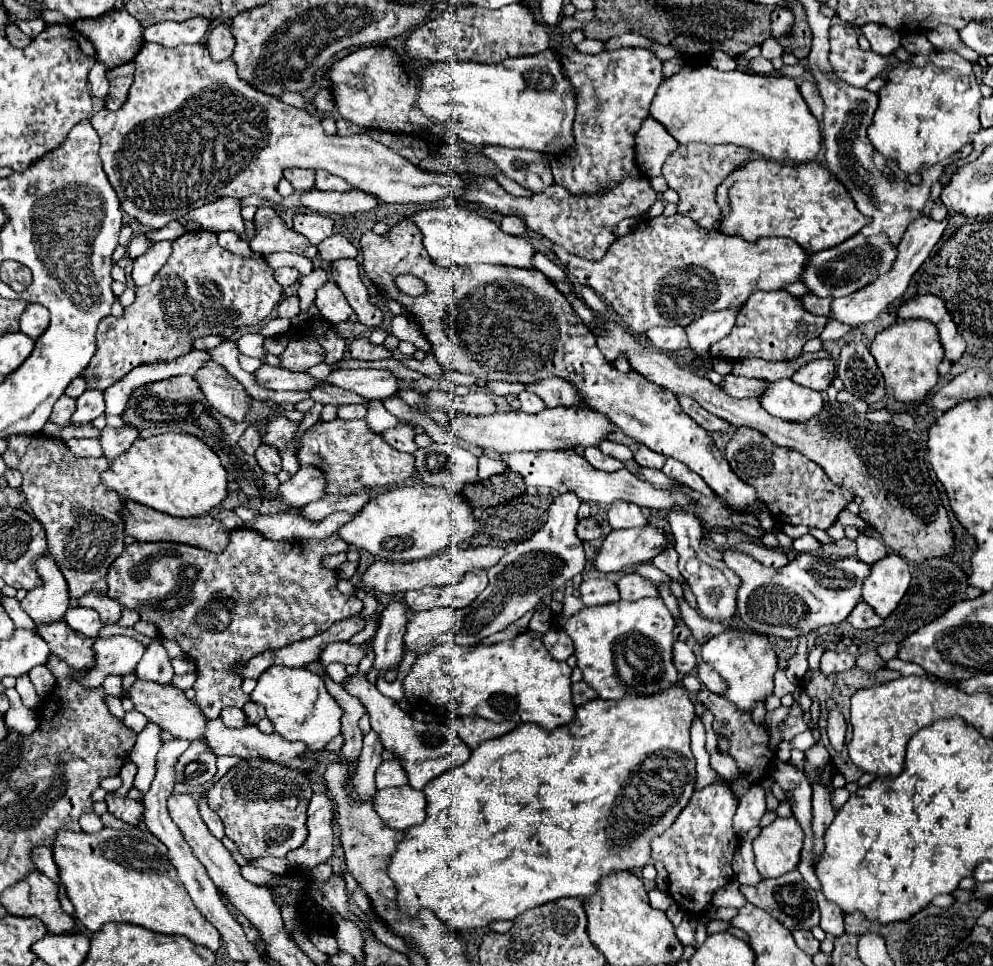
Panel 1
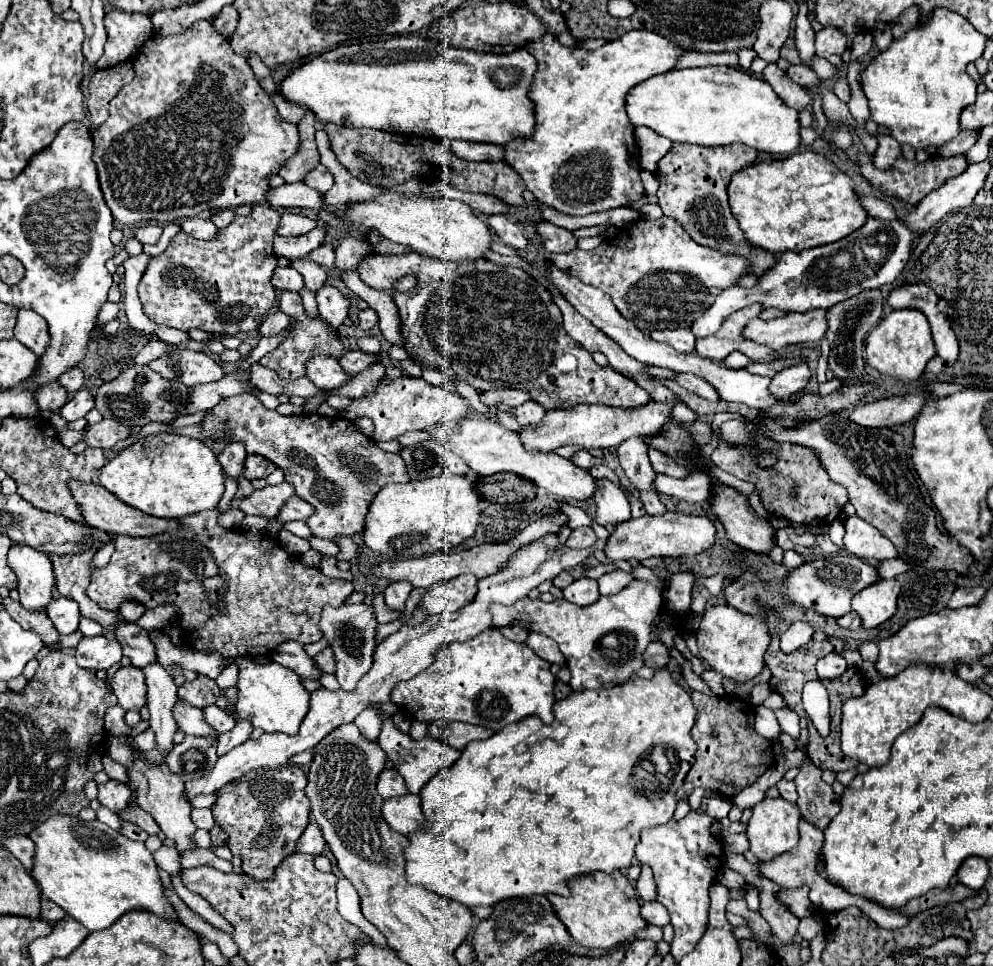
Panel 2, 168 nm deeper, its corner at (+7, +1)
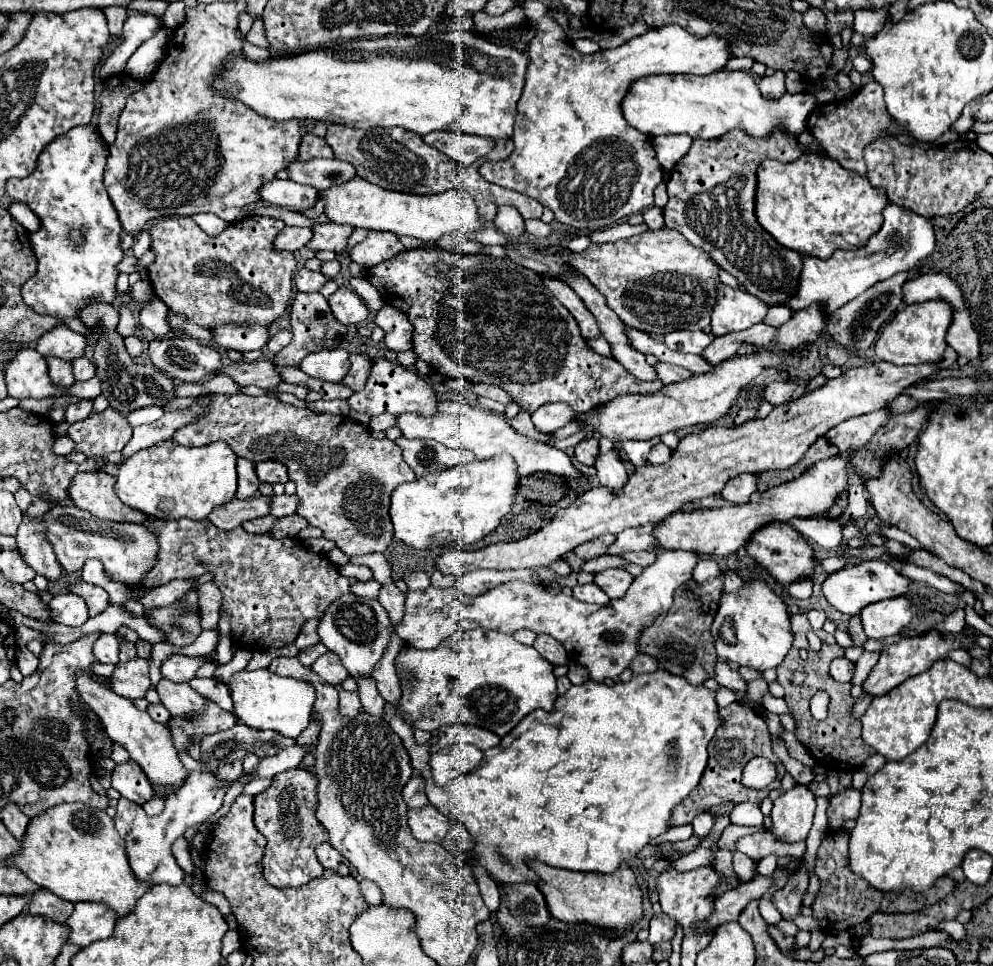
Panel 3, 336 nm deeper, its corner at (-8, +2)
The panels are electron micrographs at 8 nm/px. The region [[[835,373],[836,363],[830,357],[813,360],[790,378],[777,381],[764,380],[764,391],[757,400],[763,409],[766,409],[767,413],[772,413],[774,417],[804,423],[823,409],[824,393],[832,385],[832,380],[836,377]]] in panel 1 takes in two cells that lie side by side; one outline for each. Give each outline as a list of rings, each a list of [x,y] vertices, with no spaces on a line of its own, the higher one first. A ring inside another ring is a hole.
[[[828,357],[816,359],[801,367],[795,374],[792,374],[791,381],[796,385],[804,386],[825,393],[825,390],[832,385],[836,373],[836,363]]]
[[[791,378],[764,380],[764,391],[757,400],[774,417],[804,423],[823,409],[824,393],[796,385]]]

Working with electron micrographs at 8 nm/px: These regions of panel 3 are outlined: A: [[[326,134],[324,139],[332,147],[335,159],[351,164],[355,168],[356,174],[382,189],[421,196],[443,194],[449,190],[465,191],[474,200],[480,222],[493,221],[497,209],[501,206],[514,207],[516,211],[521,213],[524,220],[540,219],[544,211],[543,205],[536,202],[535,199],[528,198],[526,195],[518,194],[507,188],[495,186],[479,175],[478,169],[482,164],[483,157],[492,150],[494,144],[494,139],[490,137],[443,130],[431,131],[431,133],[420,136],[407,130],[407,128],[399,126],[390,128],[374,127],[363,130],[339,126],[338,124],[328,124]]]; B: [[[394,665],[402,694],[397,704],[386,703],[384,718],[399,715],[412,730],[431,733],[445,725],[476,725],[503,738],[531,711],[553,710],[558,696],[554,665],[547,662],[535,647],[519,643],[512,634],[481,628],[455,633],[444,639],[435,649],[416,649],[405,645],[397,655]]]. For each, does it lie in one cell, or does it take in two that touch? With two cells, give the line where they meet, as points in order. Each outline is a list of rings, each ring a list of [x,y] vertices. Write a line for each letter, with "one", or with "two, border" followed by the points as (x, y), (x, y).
A: two, border (422, 136), (424, 142), (434, 146), (461, 164), (468, 165), (477, 159), (481, 161)
B: one

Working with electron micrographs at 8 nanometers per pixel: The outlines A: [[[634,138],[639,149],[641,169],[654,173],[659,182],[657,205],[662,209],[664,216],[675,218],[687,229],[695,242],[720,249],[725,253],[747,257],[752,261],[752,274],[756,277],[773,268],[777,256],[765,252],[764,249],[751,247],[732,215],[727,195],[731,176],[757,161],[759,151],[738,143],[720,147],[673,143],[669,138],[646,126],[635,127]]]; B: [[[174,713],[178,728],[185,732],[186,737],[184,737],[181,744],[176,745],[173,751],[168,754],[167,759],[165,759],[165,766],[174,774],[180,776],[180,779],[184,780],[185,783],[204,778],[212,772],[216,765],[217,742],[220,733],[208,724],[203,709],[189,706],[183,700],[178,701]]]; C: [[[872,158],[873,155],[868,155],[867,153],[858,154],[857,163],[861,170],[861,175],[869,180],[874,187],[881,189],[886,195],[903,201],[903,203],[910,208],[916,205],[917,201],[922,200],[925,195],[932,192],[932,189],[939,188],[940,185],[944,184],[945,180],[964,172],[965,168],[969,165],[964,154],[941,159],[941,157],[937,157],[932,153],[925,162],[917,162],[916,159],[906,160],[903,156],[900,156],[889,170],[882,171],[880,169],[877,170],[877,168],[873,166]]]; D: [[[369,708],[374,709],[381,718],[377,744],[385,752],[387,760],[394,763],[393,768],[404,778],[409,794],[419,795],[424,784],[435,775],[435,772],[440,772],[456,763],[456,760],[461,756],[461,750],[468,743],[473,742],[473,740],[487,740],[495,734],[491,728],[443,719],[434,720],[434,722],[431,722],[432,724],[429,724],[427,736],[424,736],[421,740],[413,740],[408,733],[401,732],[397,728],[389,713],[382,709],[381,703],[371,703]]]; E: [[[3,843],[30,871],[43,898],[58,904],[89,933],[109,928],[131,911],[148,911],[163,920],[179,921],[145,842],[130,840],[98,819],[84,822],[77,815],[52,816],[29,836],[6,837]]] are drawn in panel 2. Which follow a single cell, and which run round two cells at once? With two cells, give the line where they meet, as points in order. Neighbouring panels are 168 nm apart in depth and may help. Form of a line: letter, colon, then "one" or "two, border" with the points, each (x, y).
A: two, border (673, 143), (657, 162), (653, 172)
B: two, border (186, 735), (206, 736), (216, 743)
C: one
D: two, border (427, 735), (444, 741), (460, 751)
E: two, border (28, 838), (35, 845), (34, 864), (30, 871)

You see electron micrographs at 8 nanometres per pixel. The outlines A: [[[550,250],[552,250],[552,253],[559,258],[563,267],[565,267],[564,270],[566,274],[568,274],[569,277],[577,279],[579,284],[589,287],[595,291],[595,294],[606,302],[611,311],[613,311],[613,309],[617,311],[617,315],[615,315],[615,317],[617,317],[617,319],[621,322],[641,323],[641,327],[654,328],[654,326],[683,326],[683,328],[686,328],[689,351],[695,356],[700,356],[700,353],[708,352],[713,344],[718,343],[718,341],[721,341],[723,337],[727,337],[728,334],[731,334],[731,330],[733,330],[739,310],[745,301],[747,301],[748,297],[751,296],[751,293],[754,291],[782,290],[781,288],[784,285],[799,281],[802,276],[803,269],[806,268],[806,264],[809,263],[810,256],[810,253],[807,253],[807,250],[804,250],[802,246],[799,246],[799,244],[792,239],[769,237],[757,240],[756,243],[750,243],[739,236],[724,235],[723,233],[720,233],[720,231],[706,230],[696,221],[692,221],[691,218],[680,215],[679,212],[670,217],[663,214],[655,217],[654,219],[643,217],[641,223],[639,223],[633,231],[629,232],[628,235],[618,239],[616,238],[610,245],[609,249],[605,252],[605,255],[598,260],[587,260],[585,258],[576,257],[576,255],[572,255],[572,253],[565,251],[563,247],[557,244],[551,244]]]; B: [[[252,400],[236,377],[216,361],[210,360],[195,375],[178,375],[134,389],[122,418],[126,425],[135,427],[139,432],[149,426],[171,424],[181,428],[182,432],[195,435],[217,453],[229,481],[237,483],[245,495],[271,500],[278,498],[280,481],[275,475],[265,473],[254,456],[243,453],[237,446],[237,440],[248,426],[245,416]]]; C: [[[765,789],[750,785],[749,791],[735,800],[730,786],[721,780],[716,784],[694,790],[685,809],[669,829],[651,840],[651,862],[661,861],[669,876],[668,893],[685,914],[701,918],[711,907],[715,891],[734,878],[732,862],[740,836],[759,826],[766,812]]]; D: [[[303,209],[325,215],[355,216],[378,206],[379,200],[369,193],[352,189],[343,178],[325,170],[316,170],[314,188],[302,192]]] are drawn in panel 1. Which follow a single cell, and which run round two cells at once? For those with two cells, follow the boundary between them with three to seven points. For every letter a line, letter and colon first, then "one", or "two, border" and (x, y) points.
A: two, border (740, 306), (705, 312), (696, 317), (686, 328)
B: two, border (192, 376), (202, 395), (215, 408), (235, 421), (244, 422)
C: two, border (738, 800), (732, 819), (732, 826), (739, 836)
D: two, border (314, 188), (336, 191), (352, 189)

